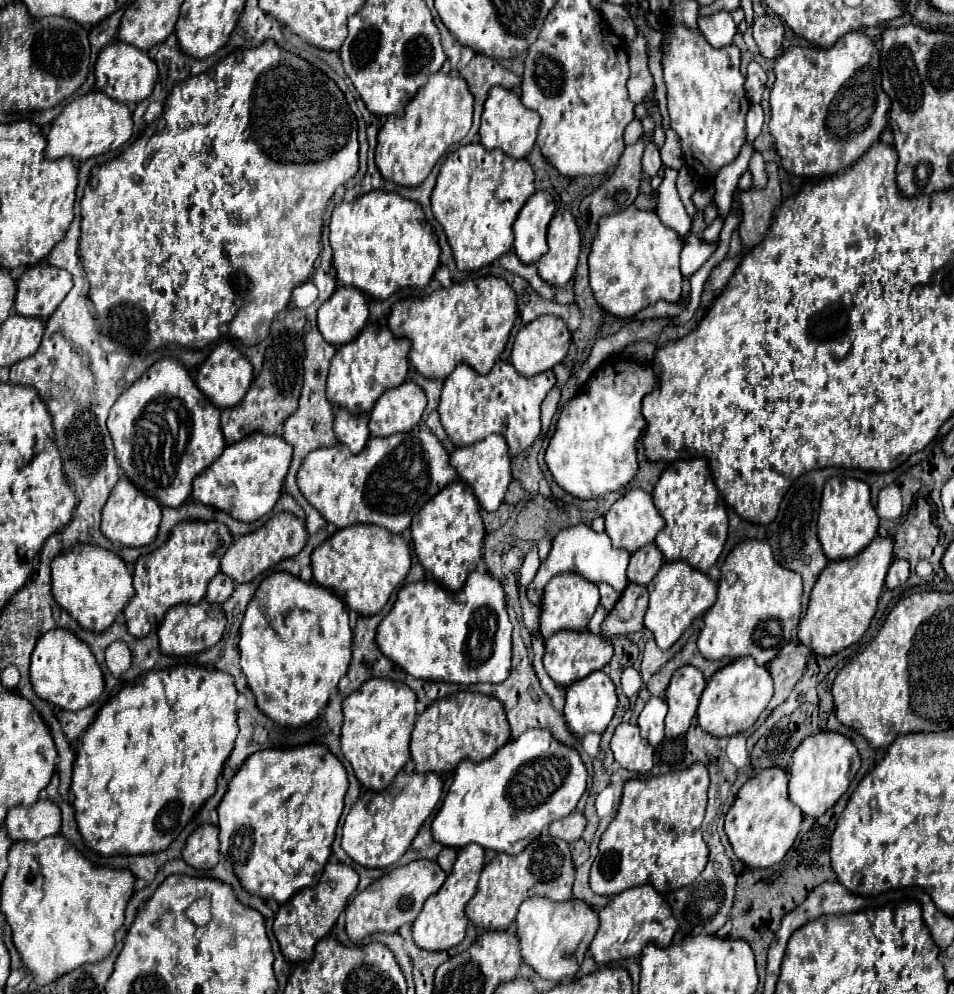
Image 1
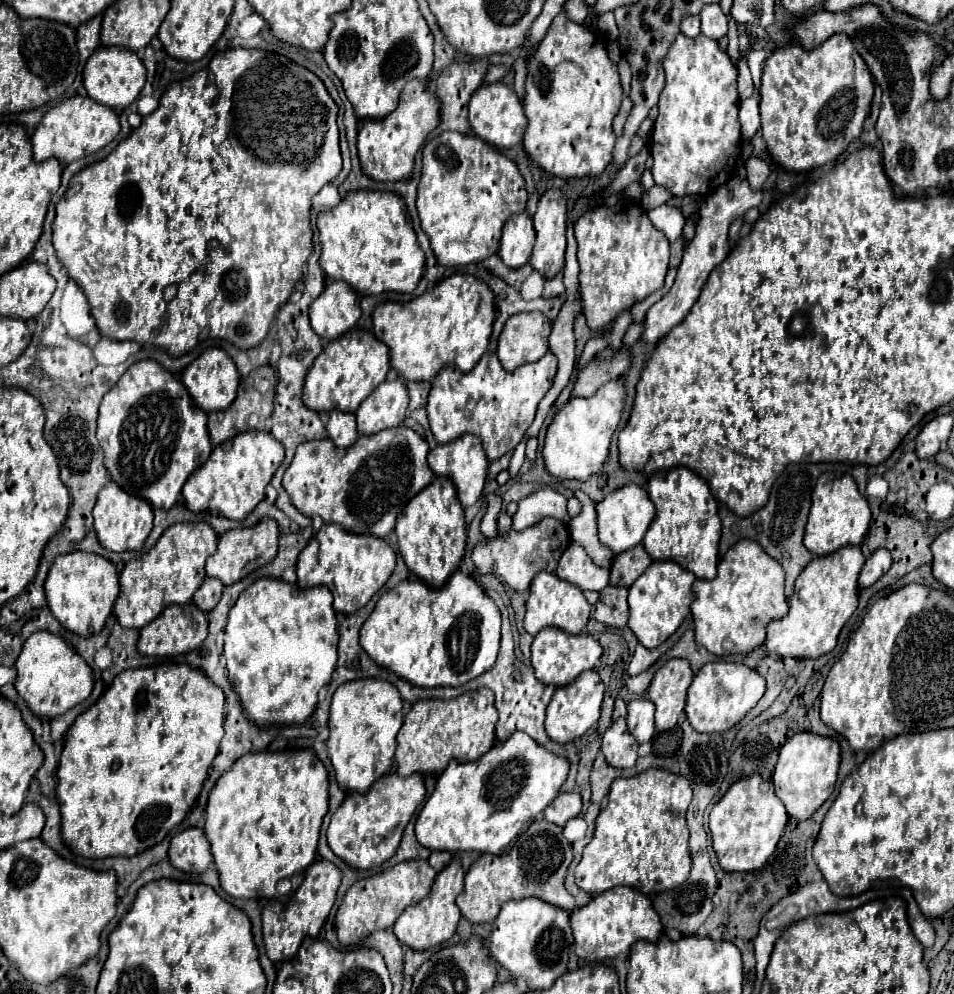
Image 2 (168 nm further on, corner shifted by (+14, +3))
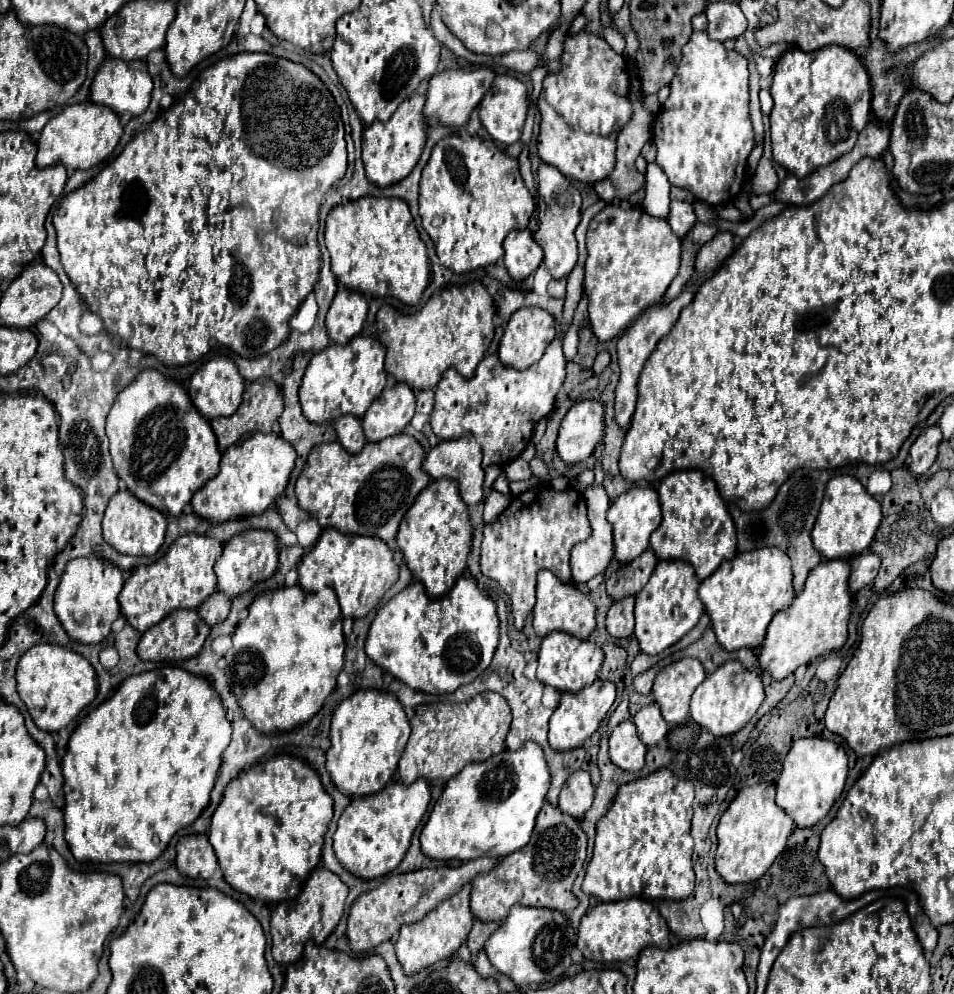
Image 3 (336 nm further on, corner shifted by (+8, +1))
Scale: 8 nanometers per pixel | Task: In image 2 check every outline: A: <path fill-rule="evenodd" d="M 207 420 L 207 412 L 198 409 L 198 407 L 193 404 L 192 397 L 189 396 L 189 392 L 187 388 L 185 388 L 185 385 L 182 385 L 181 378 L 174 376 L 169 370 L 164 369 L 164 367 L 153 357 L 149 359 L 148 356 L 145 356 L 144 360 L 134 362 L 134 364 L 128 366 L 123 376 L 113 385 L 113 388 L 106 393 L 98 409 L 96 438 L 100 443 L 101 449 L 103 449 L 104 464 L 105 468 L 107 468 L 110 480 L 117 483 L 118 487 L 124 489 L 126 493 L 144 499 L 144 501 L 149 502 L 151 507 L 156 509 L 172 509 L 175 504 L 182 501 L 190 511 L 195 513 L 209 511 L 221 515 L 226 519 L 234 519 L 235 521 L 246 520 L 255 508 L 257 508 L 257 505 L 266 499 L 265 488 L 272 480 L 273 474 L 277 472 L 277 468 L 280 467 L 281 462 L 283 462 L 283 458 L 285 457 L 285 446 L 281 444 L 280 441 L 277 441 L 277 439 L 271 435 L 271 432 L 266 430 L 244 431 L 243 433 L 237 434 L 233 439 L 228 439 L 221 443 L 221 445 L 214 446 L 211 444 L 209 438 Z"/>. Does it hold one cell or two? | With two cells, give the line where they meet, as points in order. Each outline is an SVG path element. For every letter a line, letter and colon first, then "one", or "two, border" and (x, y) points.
A: two, border (214, 446), (204, 463), (183, 484), (181, 500)

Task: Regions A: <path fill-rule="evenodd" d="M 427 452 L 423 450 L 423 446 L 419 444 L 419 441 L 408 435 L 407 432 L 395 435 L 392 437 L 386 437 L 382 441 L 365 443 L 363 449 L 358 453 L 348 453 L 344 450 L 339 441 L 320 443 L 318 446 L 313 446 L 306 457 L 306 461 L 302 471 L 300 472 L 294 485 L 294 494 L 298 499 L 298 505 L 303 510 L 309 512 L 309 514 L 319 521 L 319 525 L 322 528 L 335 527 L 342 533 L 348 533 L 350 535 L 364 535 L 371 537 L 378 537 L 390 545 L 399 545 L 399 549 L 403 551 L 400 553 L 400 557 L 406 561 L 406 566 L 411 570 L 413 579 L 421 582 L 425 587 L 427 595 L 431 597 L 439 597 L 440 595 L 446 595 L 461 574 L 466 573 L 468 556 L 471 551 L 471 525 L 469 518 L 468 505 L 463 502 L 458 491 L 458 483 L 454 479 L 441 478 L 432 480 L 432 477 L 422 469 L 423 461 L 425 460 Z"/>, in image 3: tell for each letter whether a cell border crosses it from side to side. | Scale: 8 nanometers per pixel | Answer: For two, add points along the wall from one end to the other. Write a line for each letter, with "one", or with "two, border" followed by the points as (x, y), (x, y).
A: two, border (431, 479), (414, 498), (400, 520), (394, 543)

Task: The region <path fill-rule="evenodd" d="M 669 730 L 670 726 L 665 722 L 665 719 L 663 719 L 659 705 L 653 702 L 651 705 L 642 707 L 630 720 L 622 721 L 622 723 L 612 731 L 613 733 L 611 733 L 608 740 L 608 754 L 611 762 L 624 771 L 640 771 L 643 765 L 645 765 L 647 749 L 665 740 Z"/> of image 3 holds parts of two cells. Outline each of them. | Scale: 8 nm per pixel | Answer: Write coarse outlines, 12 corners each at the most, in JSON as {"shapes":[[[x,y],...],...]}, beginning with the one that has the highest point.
{"shapes":[[[655,702],[631,719],[647,748],[665,740],[670,730]],[[632,719],[609,737],[611,762],[637,772],[646,761]]]}

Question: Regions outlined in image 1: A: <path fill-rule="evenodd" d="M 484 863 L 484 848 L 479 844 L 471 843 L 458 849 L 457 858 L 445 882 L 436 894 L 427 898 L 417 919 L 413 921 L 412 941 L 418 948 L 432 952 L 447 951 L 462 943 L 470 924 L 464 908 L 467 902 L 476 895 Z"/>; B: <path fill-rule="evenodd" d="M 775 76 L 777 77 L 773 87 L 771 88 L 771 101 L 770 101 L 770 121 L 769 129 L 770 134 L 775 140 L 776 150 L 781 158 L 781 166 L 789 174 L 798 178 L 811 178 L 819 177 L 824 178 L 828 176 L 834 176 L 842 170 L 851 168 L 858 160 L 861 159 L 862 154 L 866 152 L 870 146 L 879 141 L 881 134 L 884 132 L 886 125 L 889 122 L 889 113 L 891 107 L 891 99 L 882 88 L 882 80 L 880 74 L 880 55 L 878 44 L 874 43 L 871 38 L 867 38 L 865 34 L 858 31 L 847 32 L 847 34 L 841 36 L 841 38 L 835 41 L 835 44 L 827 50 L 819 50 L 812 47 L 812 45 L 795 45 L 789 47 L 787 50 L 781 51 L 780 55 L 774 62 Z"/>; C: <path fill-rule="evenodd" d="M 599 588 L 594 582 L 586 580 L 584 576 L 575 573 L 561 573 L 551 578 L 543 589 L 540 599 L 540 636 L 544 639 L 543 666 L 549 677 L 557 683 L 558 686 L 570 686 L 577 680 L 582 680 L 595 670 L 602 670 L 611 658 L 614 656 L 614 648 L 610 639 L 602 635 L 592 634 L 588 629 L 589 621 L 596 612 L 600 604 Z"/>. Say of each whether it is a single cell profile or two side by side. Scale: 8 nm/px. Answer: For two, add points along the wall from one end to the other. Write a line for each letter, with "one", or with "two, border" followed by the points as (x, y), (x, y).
A: one
B: one
C: two, border (587, 629), (561, 629), (544, 640)

